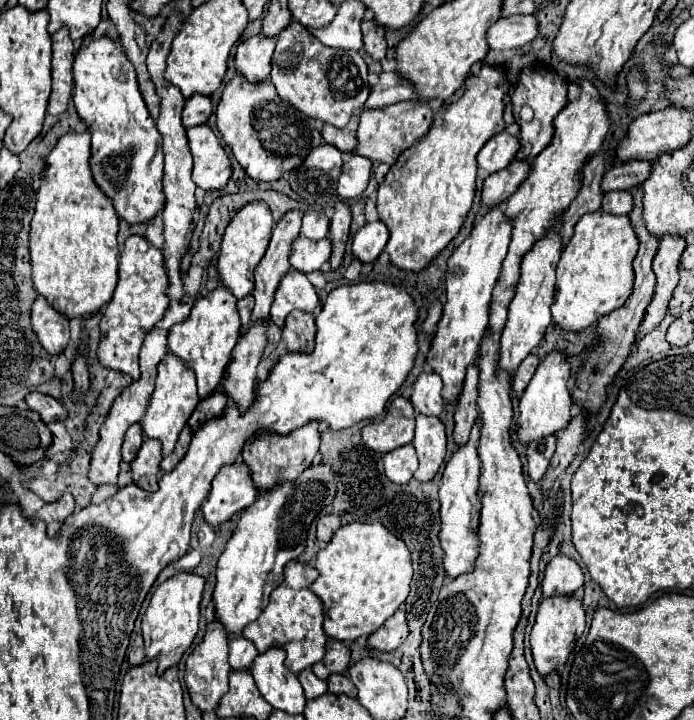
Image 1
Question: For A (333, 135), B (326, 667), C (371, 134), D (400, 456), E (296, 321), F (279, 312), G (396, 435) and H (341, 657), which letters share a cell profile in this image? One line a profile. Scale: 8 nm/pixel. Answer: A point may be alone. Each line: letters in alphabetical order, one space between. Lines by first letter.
A
B H
C
D
E
F
G

